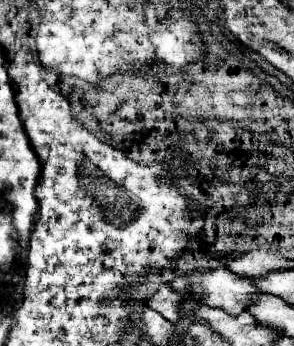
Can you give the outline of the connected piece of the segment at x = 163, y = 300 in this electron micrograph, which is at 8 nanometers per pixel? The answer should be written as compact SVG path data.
M178 276L170 284L162 284L152 298L146 298L144 304L156 312L160 312L166 320L178 322L178 304L186 298L186 292L190 288L190 280Z

